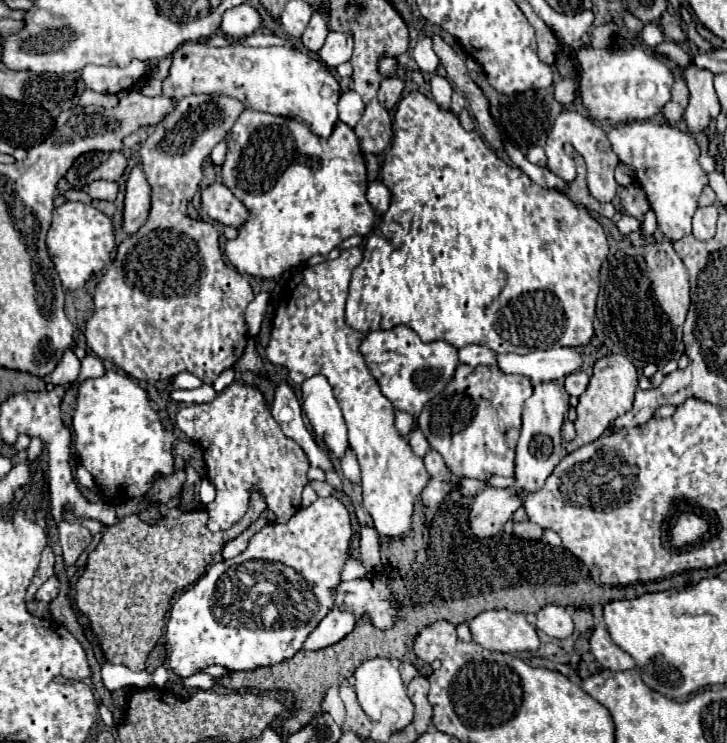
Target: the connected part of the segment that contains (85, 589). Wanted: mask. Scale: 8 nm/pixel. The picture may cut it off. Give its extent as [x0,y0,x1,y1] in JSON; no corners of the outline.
[62,491,266,671]

